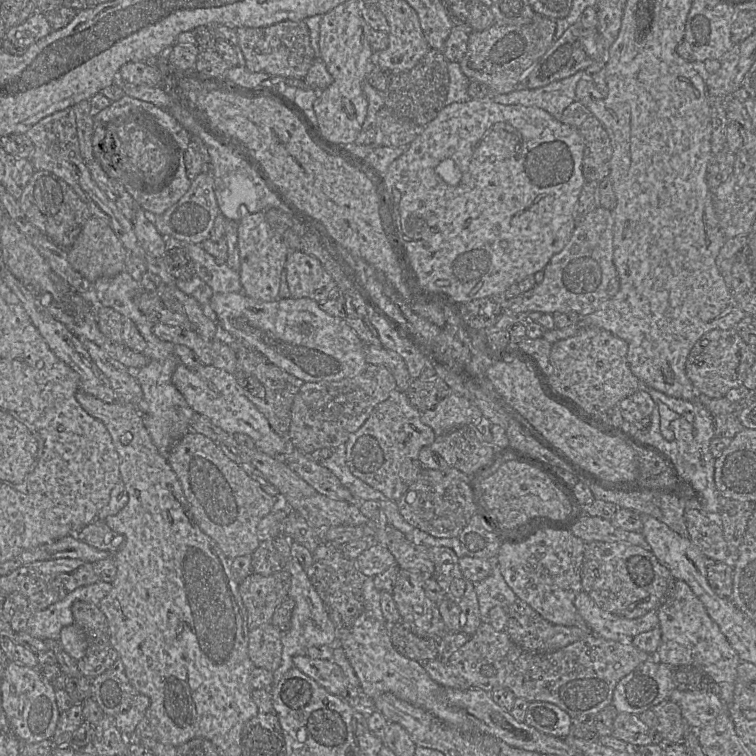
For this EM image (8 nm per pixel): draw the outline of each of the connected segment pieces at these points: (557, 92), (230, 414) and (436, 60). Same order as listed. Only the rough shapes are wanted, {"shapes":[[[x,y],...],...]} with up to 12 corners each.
{"shapes":[[[584,70],[536,89],[515,89],[493,100],[538,107],[561,120],[576,101]],[[179,363],[172,382],[195,412],[280,458],[272,429],[234,374]],[[443,51],[393,73],[385,107],[423,128],[445,106]]]}

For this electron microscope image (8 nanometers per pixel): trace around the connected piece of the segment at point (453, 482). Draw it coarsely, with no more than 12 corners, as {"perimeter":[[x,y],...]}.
{"perimeter":[[422,469],[397,501],[402,517],[453,538],[475,514],[470,476]]}

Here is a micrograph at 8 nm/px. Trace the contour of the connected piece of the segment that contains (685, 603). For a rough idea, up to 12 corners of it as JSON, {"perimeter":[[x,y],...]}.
{"perimeter":[[686,582],[657,608],[657,661],[737,681],[739,655]]}

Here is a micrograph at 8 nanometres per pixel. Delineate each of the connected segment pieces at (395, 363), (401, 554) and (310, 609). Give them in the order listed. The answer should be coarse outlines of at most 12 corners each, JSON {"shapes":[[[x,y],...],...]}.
{"shapes":[[[364,344],[368,364],[382,365],[406,393],[412,378],[398,353]],[[409,539],[387,546],[401,569],[433,577],[428,547]],[[294,557],[289,630],[282,632],[282,662],[273,686],[294,667],[295,656],[338,641],[307,571]]]}

